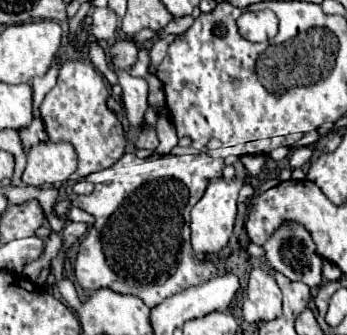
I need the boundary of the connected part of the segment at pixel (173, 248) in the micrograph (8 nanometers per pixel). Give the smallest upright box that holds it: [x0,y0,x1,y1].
[74,153,224,307]

